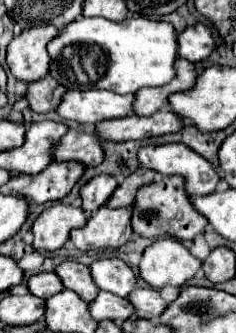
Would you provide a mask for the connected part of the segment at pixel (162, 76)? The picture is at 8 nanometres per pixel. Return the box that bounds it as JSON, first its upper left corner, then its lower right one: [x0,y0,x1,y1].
[47,17,177,93]

